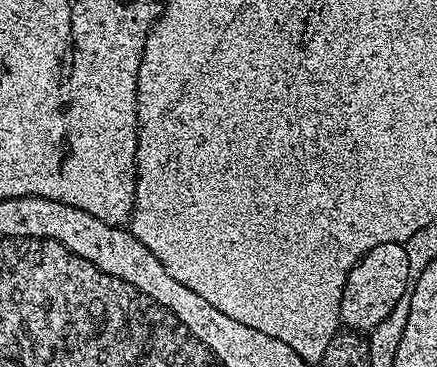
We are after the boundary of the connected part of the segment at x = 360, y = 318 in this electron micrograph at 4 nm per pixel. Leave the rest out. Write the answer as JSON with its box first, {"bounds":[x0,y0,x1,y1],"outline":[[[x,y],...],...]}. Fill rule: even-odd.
{"bounds":[340,243,412,333],"outline":[[[401,243],[376,245],[348,273],[344,293],[340,301],[340,323],[343,328],[359,333],[369,333],[380,325],[388,313],[396,308],[396,303],[407,298],[412,286],[408,253]]]}

